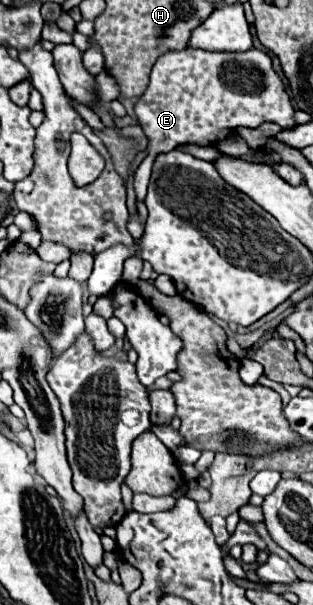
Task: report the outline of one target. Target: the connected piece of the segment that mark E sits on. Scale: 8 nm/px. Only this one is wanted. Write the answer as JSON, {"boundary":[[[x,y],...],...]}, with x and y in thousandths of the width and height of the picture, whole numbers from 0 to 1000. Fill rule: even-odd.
{"boundary":[[[591,79],[578,86],[521,89],[482,116],[476,145],[431,172],[431,188],[476,228],[476,255],[444,271],[444,278],[431,281],[431,291],[425,291],[425,311],[438,321],[438,334],[457,334],[457,327],[463,327],[476,291],[482,291],[482,274],[508,251],[527,251],[527,248],[540,251],[565,238],[642,238],[642,241],[687,238],[700,228],[725,225],[725,218],[738,212],[751,215],[757,208],[815,212],[853,198],[885,202],[898,212],[942,205],[936,175],[911,152],[911,142],[904,142],[898,129],[879,122],[859,89],[847,89],[821,79],[802,79],[783,86],[674,86],[674,83]]]}

